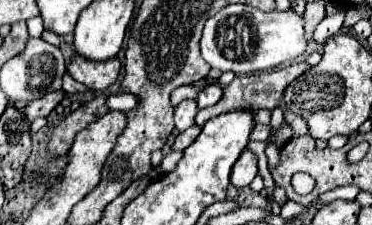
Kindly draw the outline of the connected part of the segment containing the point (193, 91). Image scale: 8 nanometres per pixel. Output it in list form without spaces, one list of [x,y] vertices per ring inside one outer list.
[[[191,84],[189,86],[179,86],[171,92],[171,102],[173,102],[173,106],[177,106],[179,102],[184,100],[196,100],[197,94],[199,94],[199,88],[195,88]]]

